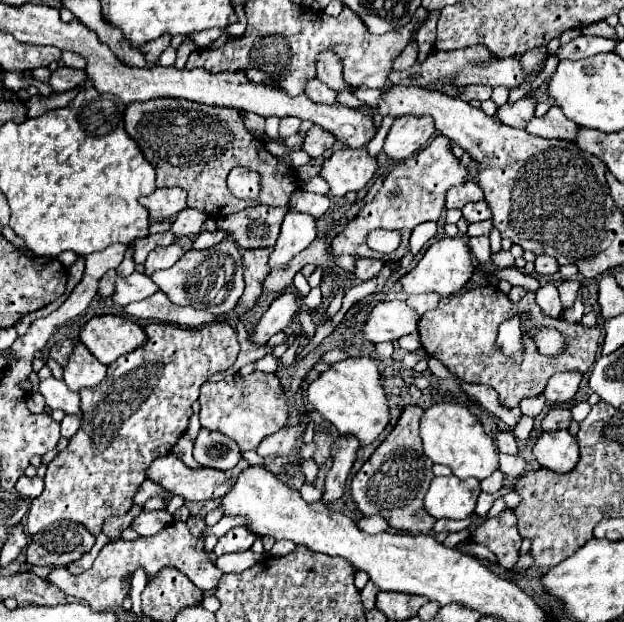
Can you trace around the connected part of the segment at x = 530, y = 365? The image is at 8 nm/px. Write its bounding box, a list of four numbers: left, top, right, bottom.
[418,285,600,407]

